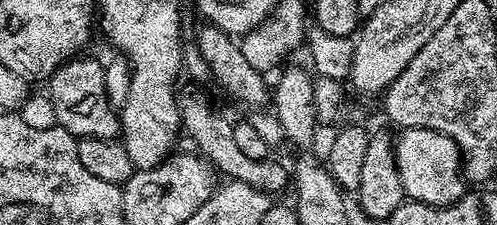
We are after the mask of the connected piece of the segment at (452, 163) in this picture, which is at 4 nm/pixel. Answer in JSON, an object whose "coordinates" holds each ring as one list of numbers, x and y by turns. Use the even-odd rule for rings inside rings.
{"coordinates":[[406,127,396,136,397,168,406,196,428,207,450,207,466,194,467,180,461,165,461,150,451,137,435,129],[401,135,401,136,400,136]]}

